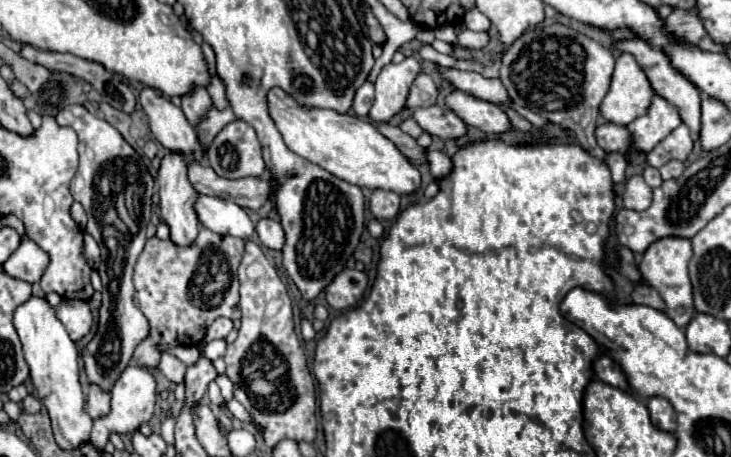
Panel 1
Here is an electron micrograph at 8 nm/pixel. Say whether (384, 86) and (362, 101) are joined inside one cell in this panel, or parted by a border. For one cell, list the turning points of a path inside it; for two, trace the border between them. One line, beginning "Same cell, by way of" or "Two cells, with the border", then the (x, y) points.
Two cells, with the border (368, 118), (369, 111), (371, 110), (371, 107), (373, 106), (375, 100), (374, 82)

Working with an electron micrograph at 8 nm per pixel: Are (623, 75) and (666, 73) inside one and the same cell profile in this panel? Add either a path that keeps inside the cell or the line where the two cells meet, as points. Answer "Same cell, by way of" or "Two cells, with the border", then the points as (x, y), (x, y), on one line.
Two cells, with the border (619, 53), (631, 53), (635, 57), (637, 63), (647, 74), (651, 87), (653, 87), (656, 94)

